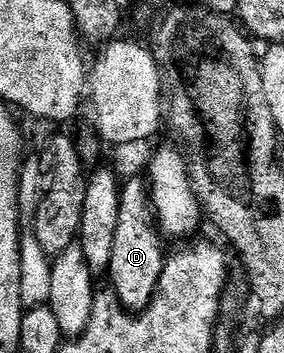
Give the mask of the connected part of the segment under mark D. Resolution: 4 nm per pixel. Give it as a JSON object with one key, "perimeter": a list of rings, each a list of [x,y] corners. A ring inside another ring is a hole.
{"perimeter":[[[144,178],[123,181],[120,187],[118,227],[114,233],[114,254],[110,254],[107,279],[112,280],[111,291],[116,293],[118,302],[127,312],[139,314],[152,304],[166,259],[163,242],[152,207],[149,181]]]}

